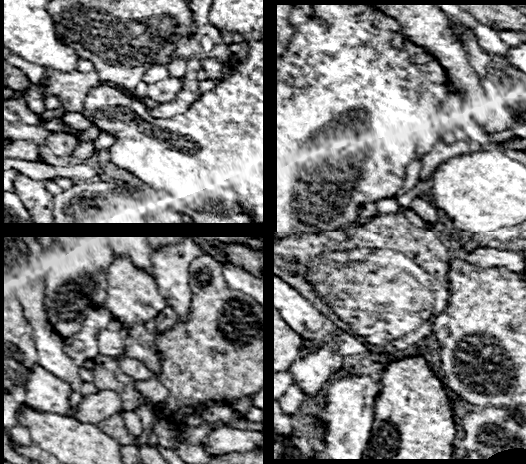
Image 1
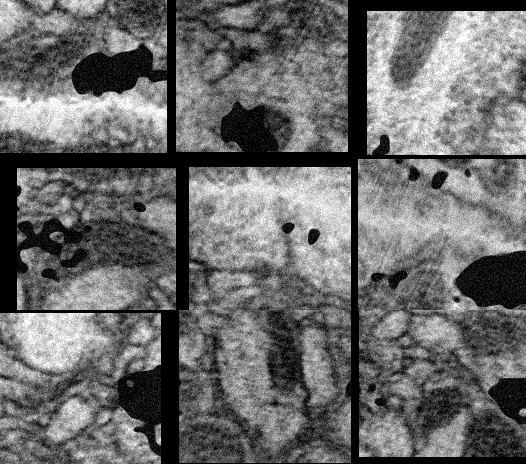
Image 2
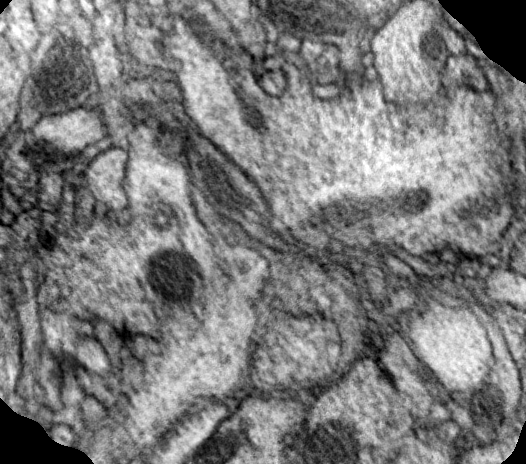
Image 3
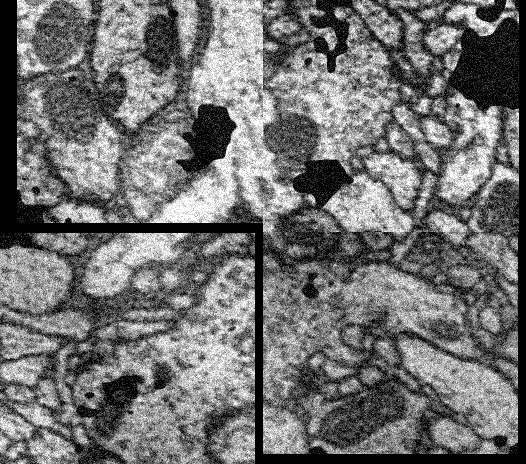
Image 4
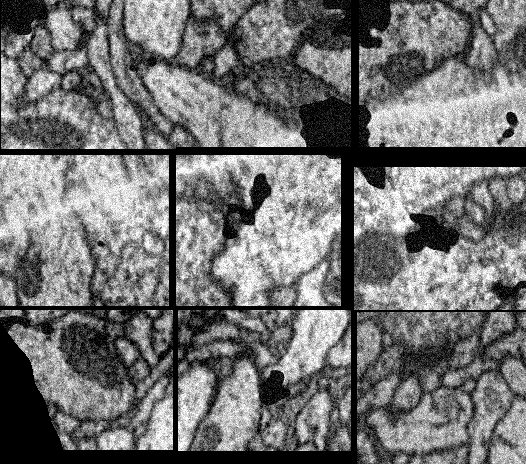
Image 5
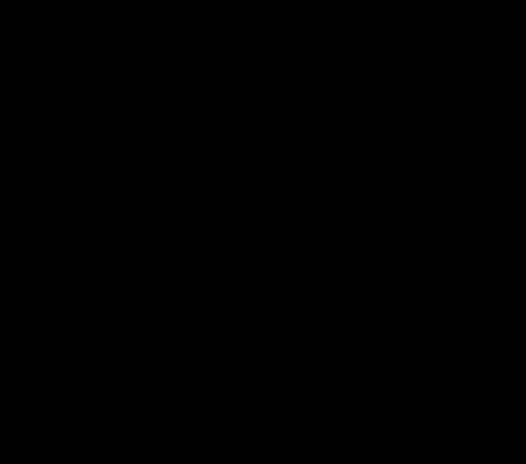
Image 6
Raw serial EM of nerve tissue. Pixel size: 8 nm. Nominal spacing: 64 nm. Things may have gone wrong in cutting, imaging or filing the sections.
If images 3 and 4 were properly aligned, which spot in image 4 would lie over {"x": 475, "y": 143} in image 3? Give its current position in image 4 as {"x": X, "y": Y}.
{"x": 157, "y": 446}

